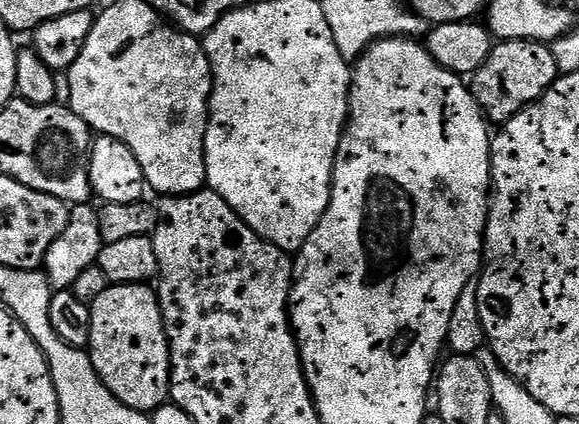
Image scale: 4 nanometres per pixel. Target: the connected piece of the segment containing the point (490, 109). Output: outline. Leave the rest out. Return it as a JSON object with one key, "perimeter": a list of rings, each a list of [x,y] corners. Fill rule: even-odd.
{"perimeter":[[[508,40],[495,42],[488,61],[472,76],[474,100],[491,124],[501,125],[525,107],[531,107],[542,94],[560,78],[553,50],[547,44]]]}

